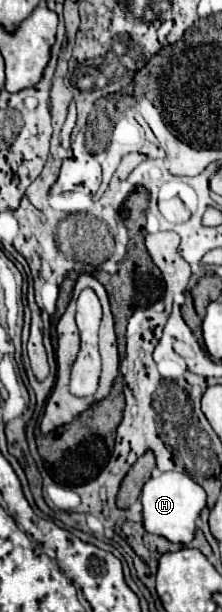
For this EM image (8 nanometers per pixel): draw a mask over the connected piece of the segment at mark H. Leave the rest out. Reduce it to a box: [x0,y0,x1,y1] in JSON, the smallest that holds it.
[142,472,206,544]

